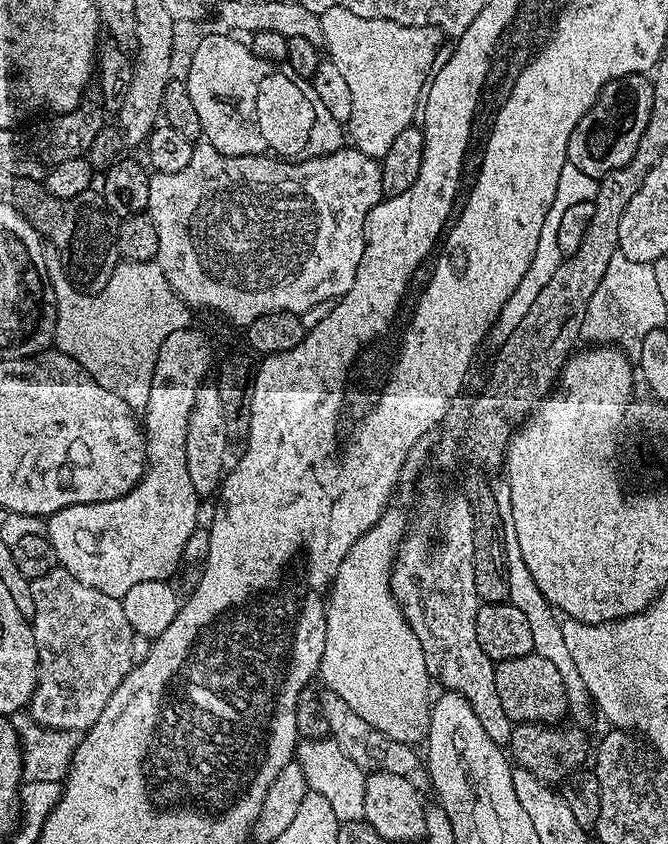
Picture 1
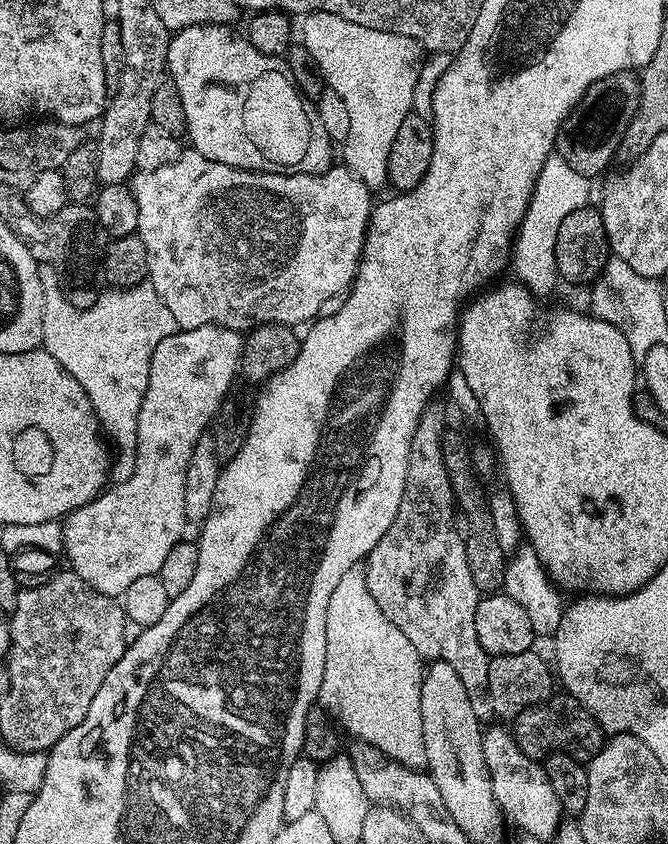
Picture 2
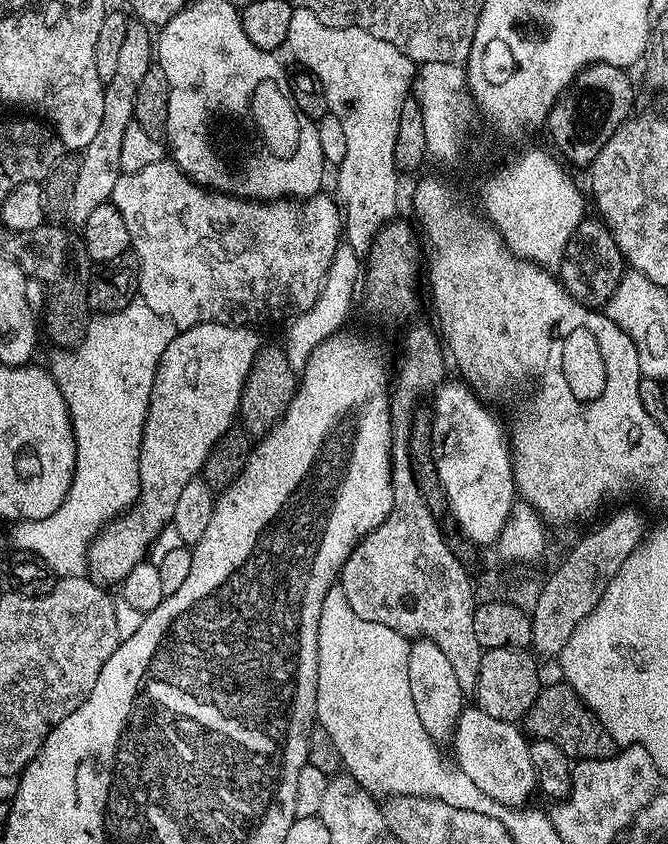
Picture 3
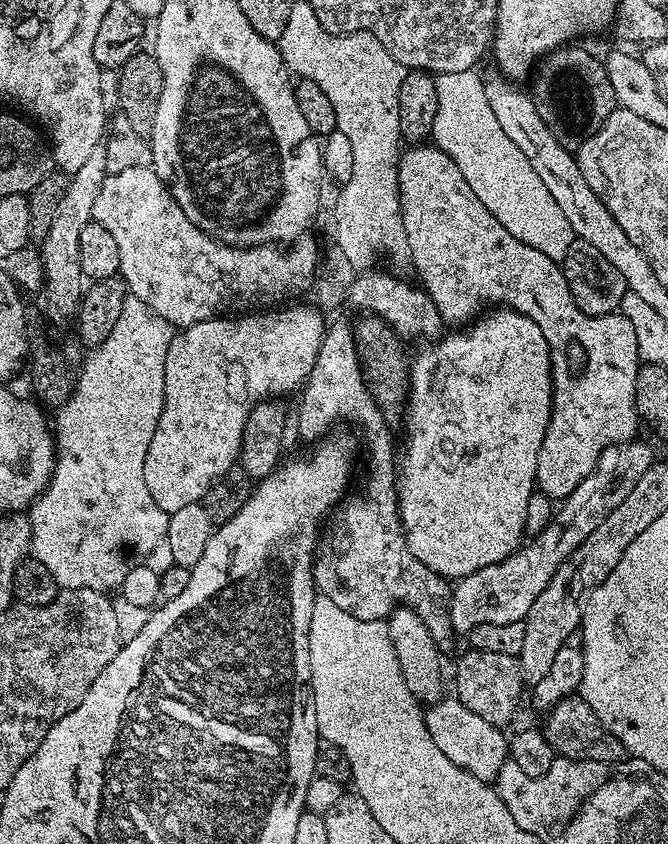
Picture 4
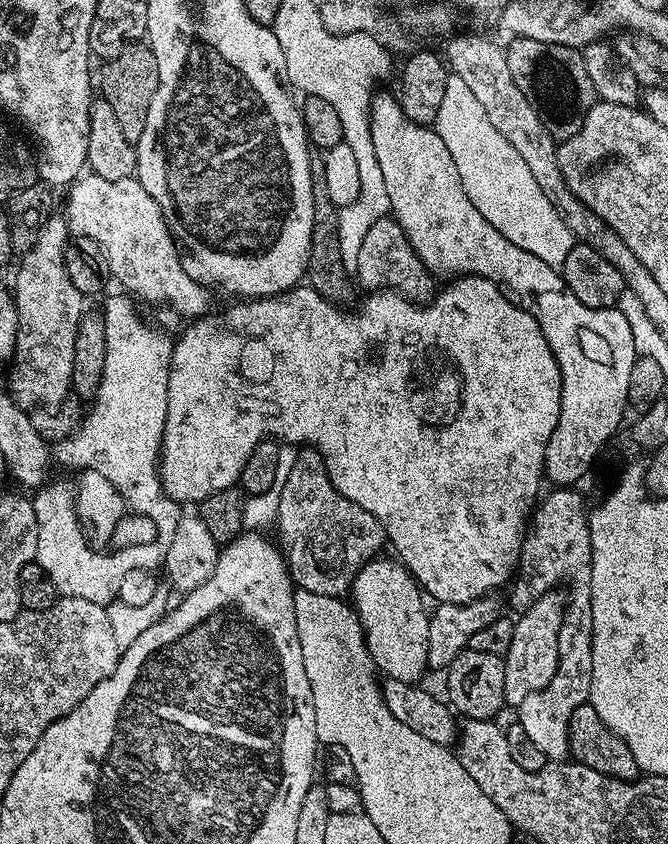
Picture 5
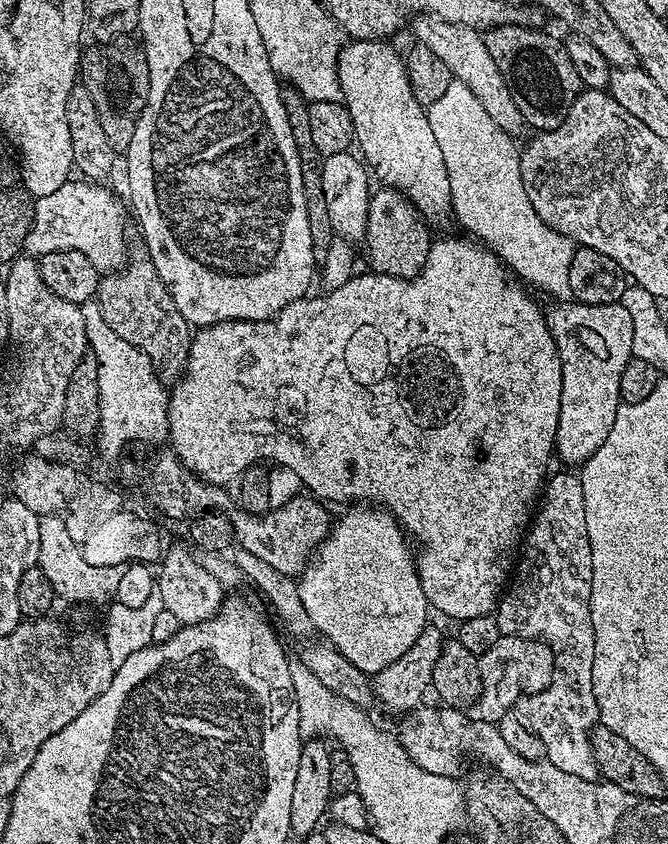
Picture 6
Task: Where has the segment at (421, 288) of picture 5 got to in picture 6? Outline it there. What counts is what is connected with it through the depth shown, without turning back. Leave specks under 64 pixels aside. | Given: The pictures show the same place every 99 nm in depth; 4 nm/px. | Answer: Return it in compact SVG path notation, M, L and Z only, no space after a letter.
M380 186L368 197L368 217L366 218L366 230L362 237L362 244L368 247L368 265L371 271L382 276L396 276L399 280L413 280L426 266L426 258L432 249L434 233L431 232L429 221L420 215L406 197L397 188Z

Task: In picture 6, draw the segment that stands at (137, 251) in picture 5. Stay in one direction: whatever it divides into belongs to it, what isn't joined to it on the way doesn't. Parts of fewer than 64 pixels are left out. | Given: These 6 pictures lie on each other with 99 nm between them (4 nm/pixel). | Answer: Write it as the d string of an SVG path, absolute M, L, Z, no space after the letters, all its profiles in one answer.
M70 178L58 186L54 194L39 197L32 225L26 234L24 252L39 258L51 252L78 250L94 262L101 274L119 272L125 267L124 255L128 252L128 240L124 237L124 208L119 198L104 187L108 186L83 178Z

